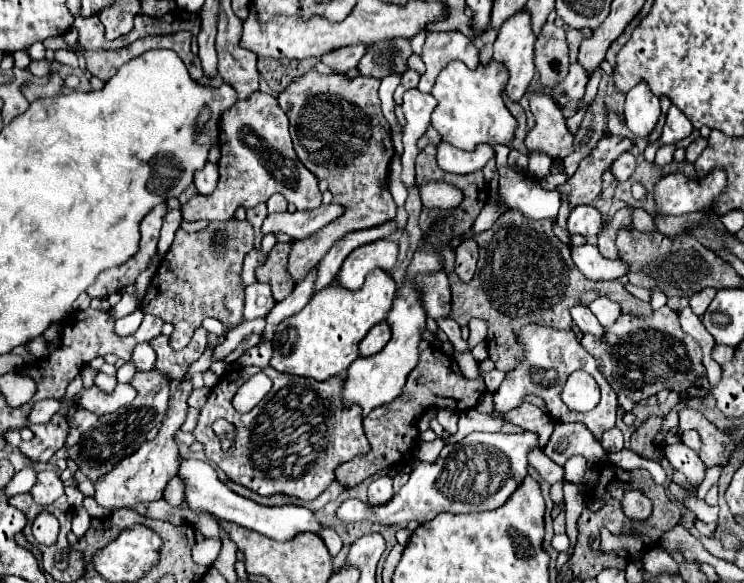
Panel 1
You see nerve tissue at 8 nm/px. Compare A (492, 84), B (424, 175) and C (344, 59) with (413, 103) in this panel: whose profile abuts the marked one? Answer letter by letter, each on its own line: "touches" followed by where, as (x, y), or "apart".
A: touches (435, 106)
B: touches (414, 169)
C: apart

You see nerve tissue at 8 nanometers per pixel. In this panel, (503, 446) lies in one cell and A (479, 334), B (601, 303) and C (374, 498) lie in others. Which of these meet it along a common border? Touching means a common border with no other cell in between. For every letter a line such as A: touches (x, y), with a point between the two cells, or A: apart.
A: apart
B: apart
C: touches (381, 505)

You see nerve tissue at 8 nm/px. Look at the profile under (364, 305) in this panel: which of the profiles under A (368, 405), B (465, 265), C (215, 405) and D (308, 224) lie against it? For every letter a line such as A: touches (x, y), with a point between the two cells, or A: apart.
A: touches (349, 365)
B: apart
C: touches (303, 376)
D: apart

